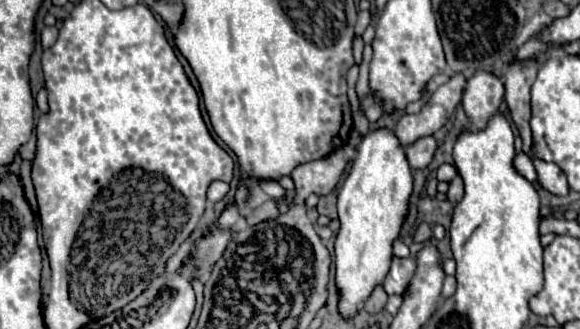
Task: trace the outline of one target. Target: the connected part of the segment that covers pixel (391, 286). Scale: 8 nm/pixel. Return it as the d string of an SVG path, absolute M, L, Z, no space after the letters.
M392 258L390 272L382 282L384 290L388 294L404 294L404 288L414 274L414 268L416 268L416 262L412 258Z

